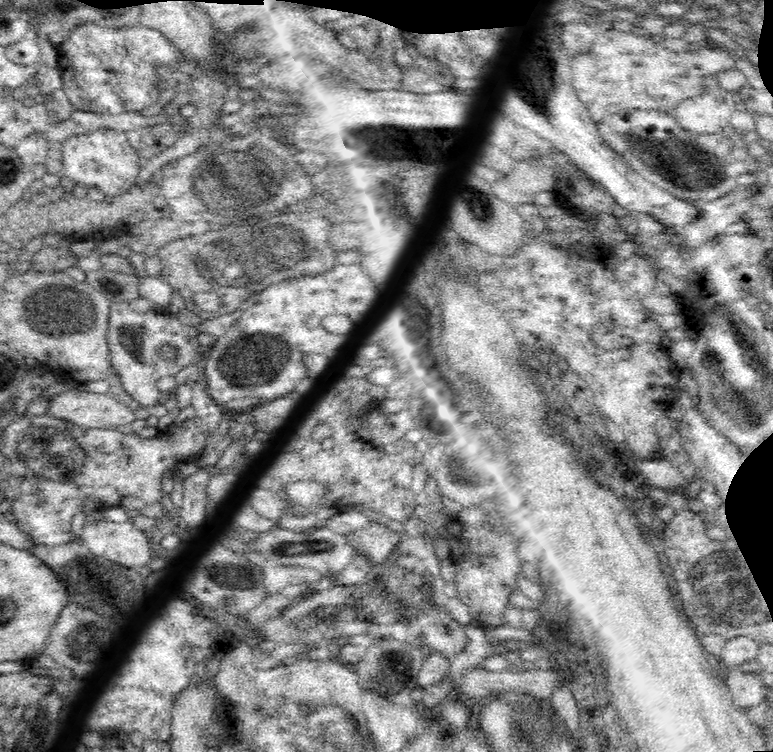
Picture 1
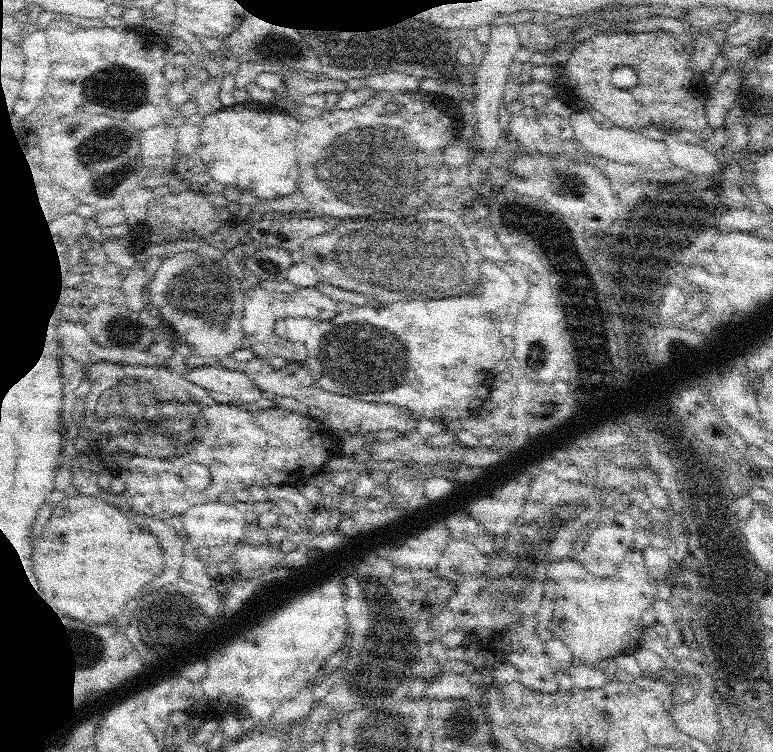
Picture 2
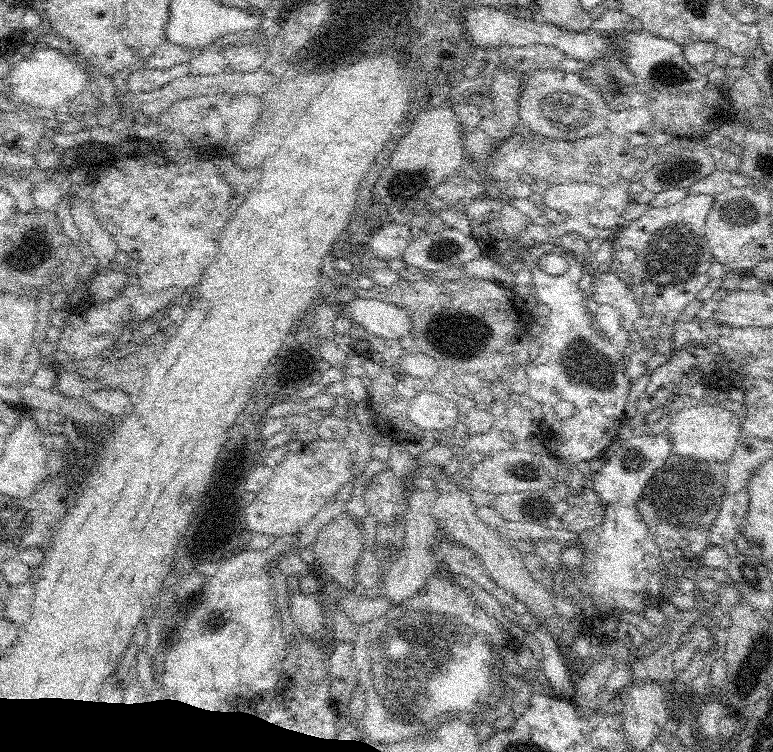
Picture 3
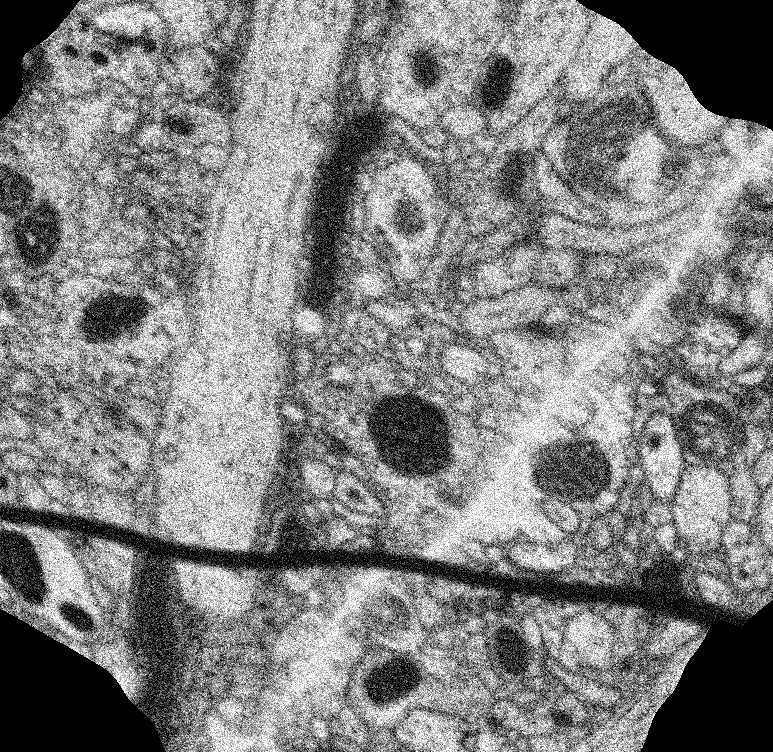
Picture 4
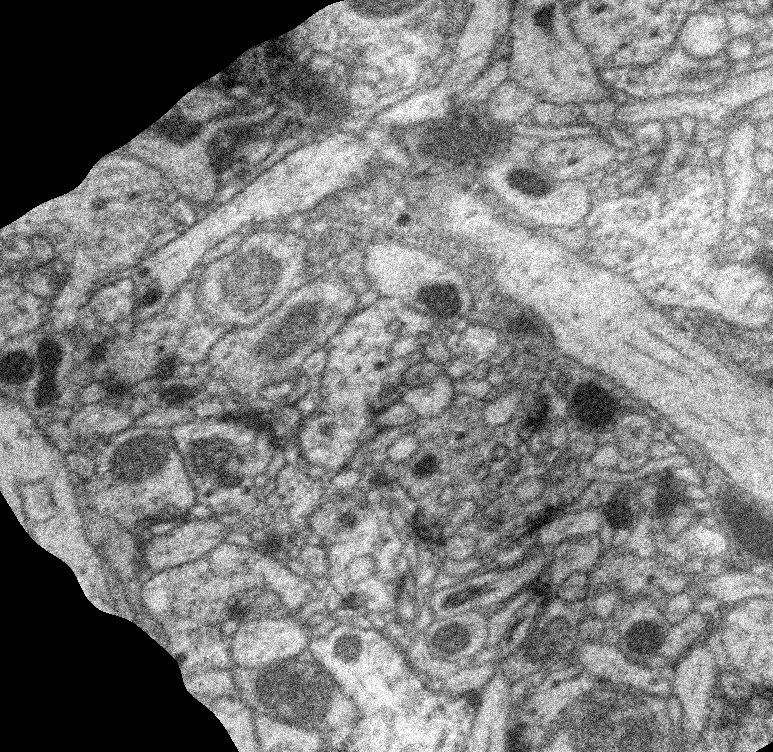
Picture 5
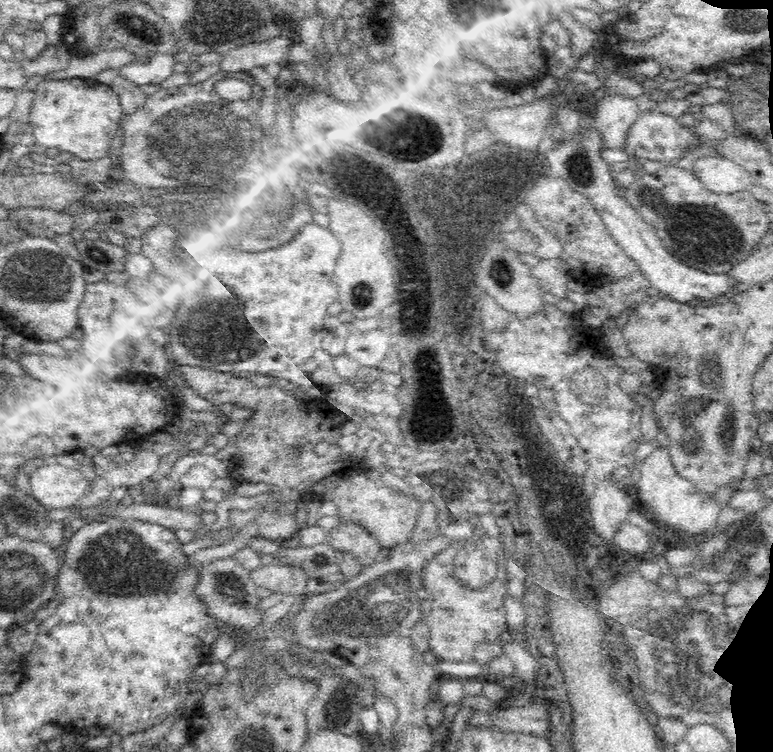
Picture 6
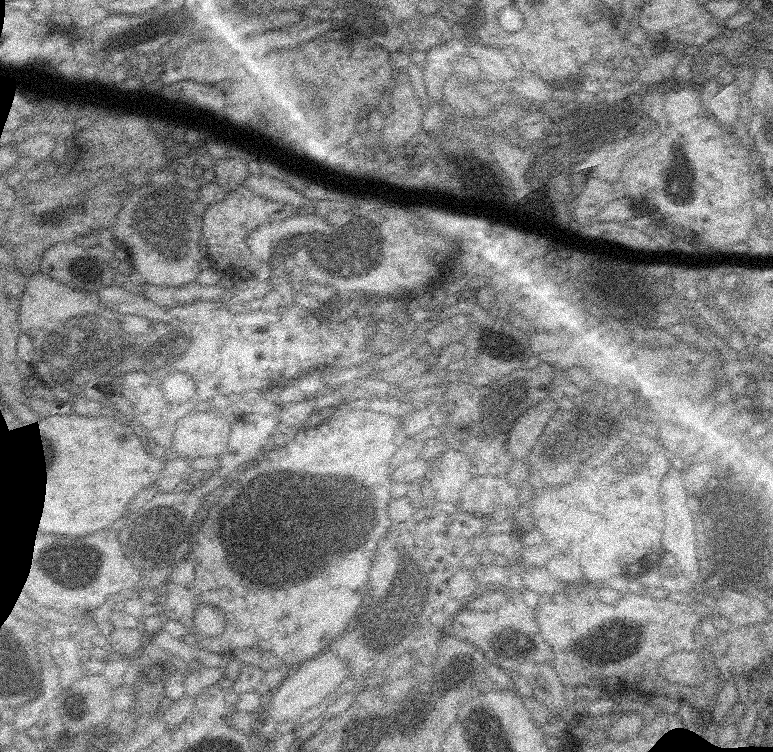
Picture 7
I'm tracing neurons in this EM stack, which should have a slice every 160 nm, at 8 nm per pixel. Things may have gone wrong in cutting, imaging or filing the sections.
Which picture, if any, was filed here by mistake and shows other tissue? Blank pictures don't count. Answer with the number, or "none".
none

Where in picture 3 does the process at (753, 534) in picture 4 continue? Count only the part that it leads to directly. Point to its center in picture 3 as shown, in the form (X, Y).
(747, 359)

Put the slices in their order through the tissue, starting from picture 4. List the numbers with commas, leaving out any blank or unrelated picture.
4, 3, 5, 1, 6, 2, 7

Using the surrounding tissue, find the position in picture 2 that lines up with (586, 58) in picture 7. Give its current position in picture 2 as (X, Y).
(674, 134)

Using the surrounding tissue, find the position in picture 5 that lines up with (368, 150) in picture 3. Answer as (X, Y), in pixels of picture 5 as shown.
(445, 245)

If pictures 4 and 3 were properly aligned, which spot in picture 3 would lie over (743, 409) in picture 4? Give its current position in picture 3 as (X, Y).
(688, 528)

